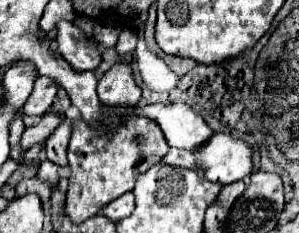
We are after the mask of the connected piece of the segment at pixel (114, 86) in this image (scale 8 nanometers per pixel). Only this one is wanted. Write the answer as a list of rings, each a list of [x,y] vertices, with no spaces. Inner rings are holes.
[[[124,63],[114,65],[98,81],[98,97],[104,105],[136,105],[140,101],[140,89],[134,83],[132,69]]]

